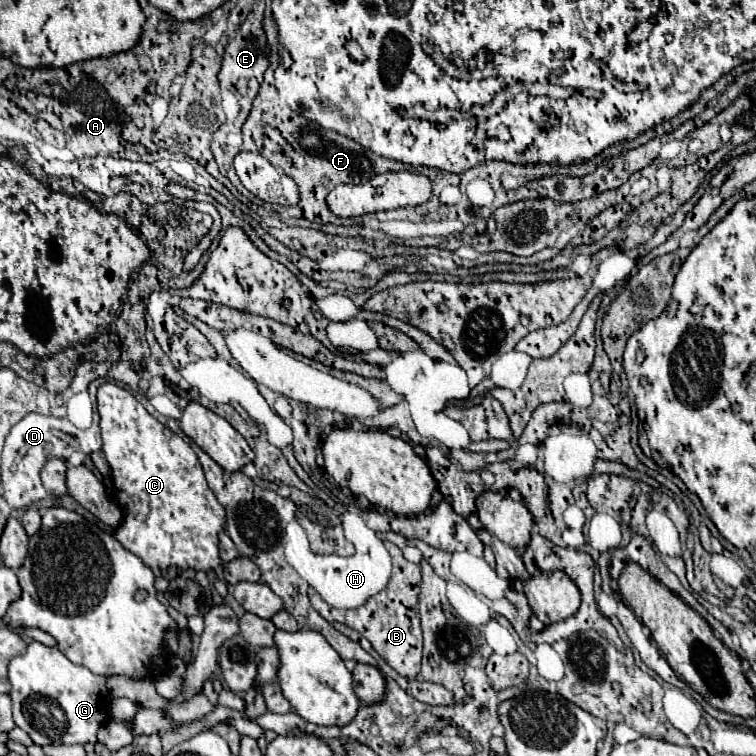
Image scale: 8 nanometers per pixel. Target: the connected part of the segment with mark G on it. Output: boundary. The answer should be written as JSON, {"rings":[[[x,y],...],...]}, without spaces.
{"rings":[[[31,642],[23,656],[9,662],[9,682],[13,720],[35,744],[95,744],[95,734],[109,716],[111,694],[105,686],[105,676],[97,676],[85,666],[73,664],[57,648]]]}

